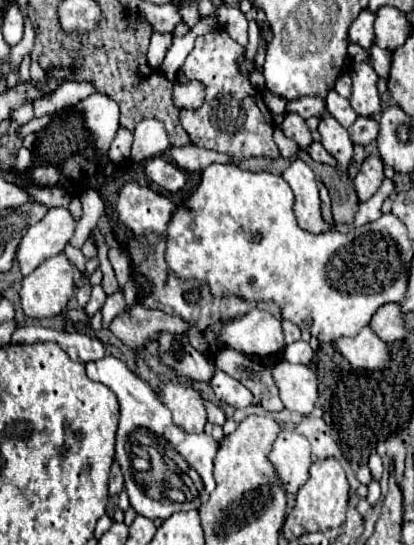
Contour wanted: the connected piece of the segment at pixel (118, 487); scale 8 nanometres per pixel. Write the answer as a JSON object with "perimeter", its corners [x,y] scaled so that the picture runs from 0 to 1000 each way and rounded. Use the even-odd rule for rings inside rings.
{"perimeter":[[[273,851],[263,870],[263,906],[287,906],[292,899],[297,899],[297,870],[287,866],[287,851]]]}

